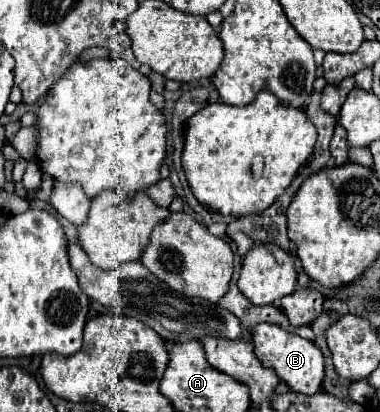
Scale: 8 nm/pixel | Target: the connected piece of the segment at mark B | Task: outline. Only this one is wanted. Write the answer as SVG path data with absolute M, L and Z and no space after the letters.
M265 322L265 324L253 326L253 330L251 330L251 342L255 346L255 356L261 360L261 364L265 364L267 368L273 368L277 372L277 376L285 384L289 384L289 388L293 392L315 394L315 392L321 390L325 364L323 364L321 350L311 340L305 340L305 338L301 338L297 334L291 334L291 332L283 330L277 324L273 326L273 324Z

